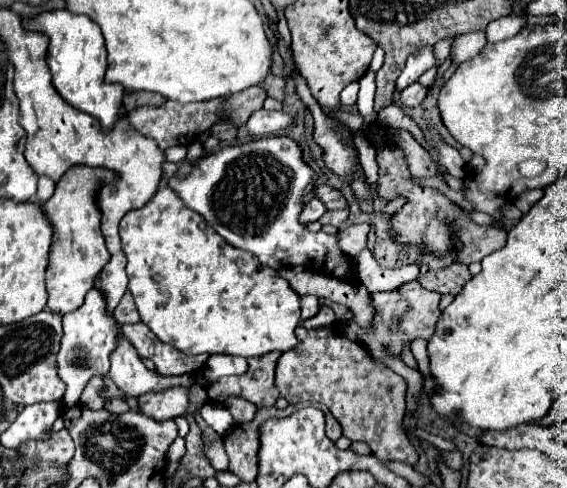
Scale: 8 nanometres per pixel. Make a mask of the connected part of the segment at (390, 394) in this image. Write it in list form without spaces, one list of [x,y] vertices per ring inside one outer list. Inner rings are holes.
[[[333,324],[327,330],[295,328],[297,346],[283,352],[277,360],[275,386],[289,404],[297,402],[321,402],[343,428],[343,436],[349,440],[365,442],[373,456],[387,462],[405,462],[415,466],[419,454],[401,430],[405,416],[405,392],[407,382],[385,364],[373,360],[369,350],[361,344],[347,340],[339,334],[339,326]]]

